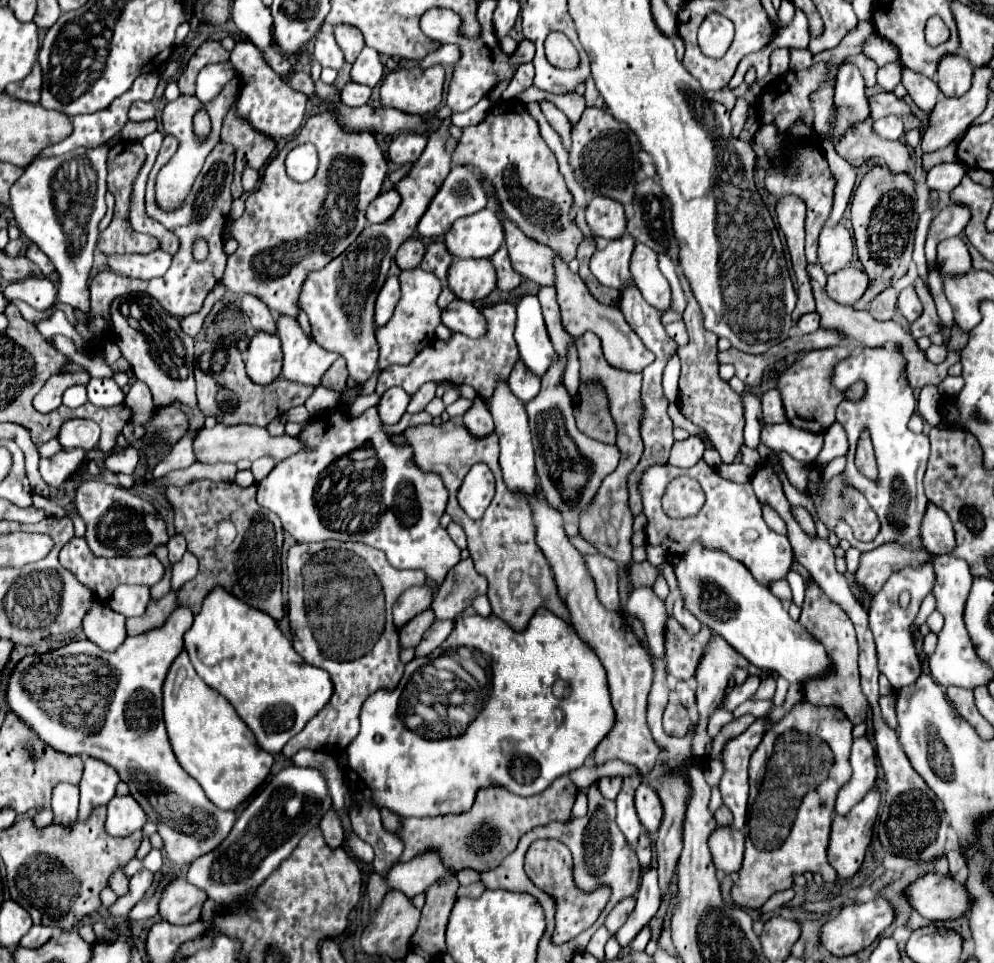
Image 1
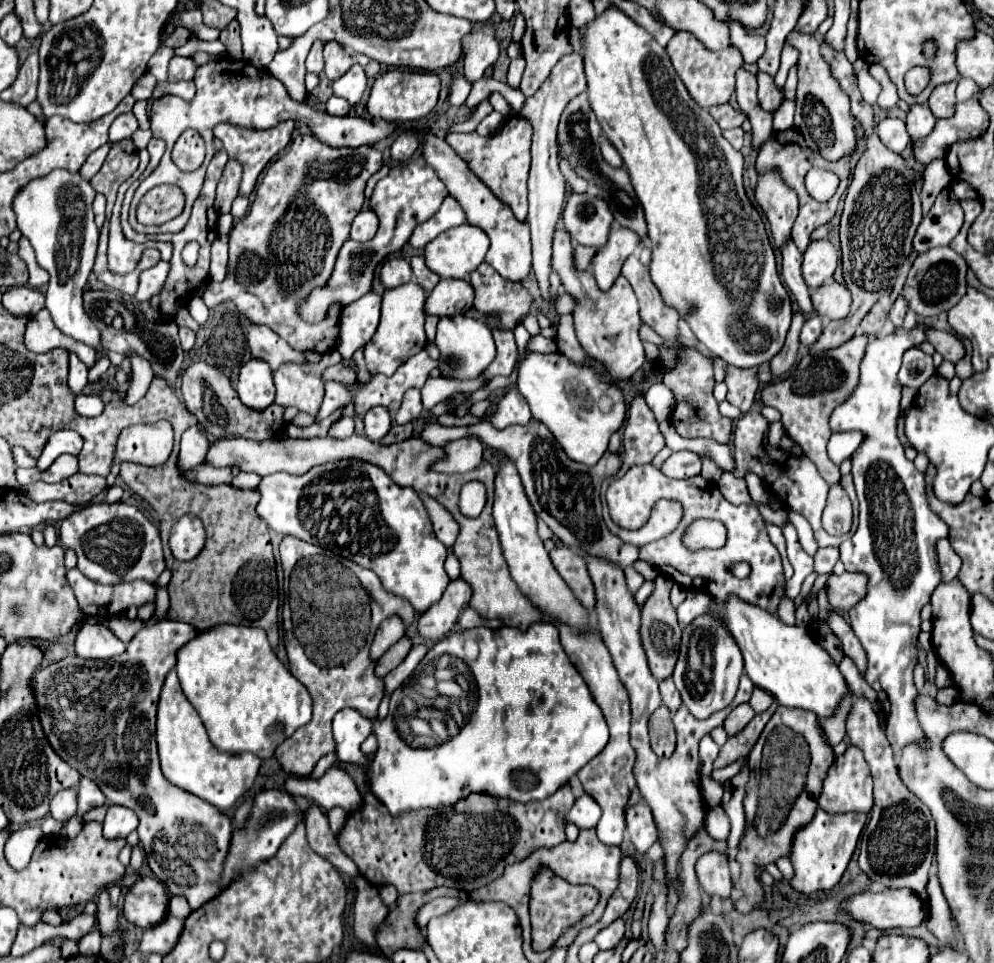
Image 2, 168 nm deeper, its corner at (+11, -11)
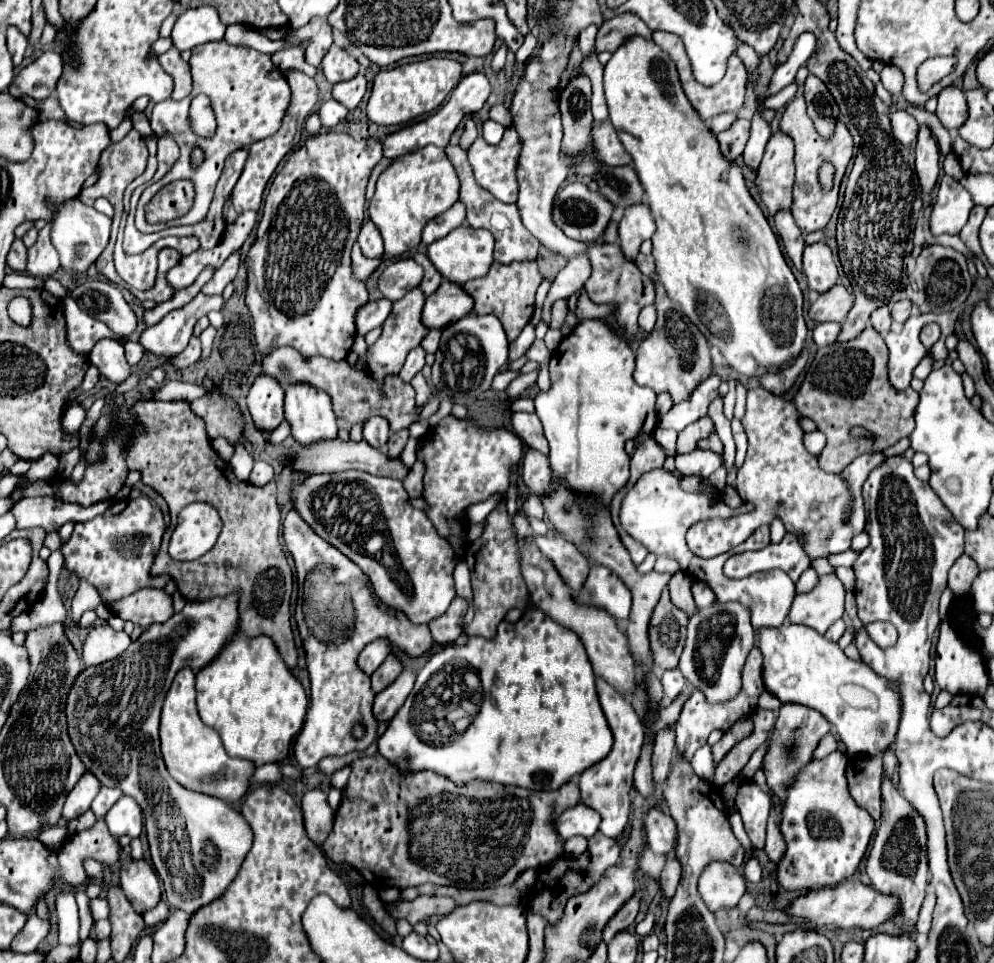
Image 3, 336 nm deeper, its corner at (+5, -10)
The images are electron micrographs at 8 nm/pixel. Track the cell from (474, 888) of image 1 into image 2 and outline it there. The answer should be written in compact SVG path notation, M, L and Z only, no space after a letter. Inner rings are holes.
M440 897L440 899L434 899L434 901L426 903L426 905L420 909L420 913L418 913L418 925L420 925L420 927L426 927L432 917L446 915L446 913L450 913L454 907L458 907L460 903L462 903L460 899L452 899L452 897Z

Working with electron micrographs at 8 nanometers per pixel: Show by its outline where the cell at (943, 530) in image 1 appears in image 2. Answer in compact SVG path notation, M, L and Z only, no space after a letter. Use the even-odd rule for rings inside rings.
M940 539L936 543L936 553L938 553L938 565L940 565L942 581L952 581L960 571L960 565L962 565L960 557L954 553L948 539Z

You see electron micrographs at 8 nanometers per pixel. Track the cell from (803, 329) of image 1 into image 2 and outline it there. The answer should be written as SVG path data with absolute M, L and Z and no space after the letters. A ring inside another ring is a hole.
M812 317L812 319L808 319L808 321L804 323L804 327L802 327L800 343L802 343L804 347L810 347L810 345L820 337L820 333L822 333L822 319L820 319L820 317Z

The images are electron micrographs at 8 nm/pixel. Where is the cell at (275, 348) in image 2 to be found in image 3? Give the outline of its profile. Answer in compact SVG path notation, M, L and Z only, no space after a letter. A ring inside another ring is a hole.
M290 346L278 348L272 354L268 354L262 362L262 368L264 374L276 378L284 388L290 384L310 384L314 388L324 390L332 398L334 414L352 426L364 424L372 416L382 416L388 420L390 430L398 432L402 428L408 428L420 416L414 402L414 388L404 380L400 380L400 376L386 376L386 380L378 384L378 380L374 380L368 370L352 368L346 360L334 362L324 356L304 358L300 352L296 352Z

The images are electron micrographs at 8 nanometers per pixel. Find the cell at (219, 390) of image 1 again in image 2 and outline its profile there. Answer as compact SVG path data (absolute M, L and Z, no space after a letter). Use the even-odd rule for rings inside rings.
M204 361L192 363L184 371L184 375L182 375L182 397L184 397L186 409L198 419L198 423L204 427L204 431L214 439L240 435L246 439L264 441L264 439L274 437L282 429L282 423L284 423L284 409L280 409L276 403L272 403L264 411L248 409L246 405L242 405L236 389L230 383L230 379L220 369L208 365Z

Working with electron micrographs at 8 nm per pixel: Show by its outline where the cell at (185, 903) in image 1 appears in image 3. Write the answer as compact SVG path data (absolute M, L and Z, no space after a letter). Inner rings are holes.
M124 860L120 866L120 886L138 914L154 908L160 898L160 882L154 868L144 860Z

